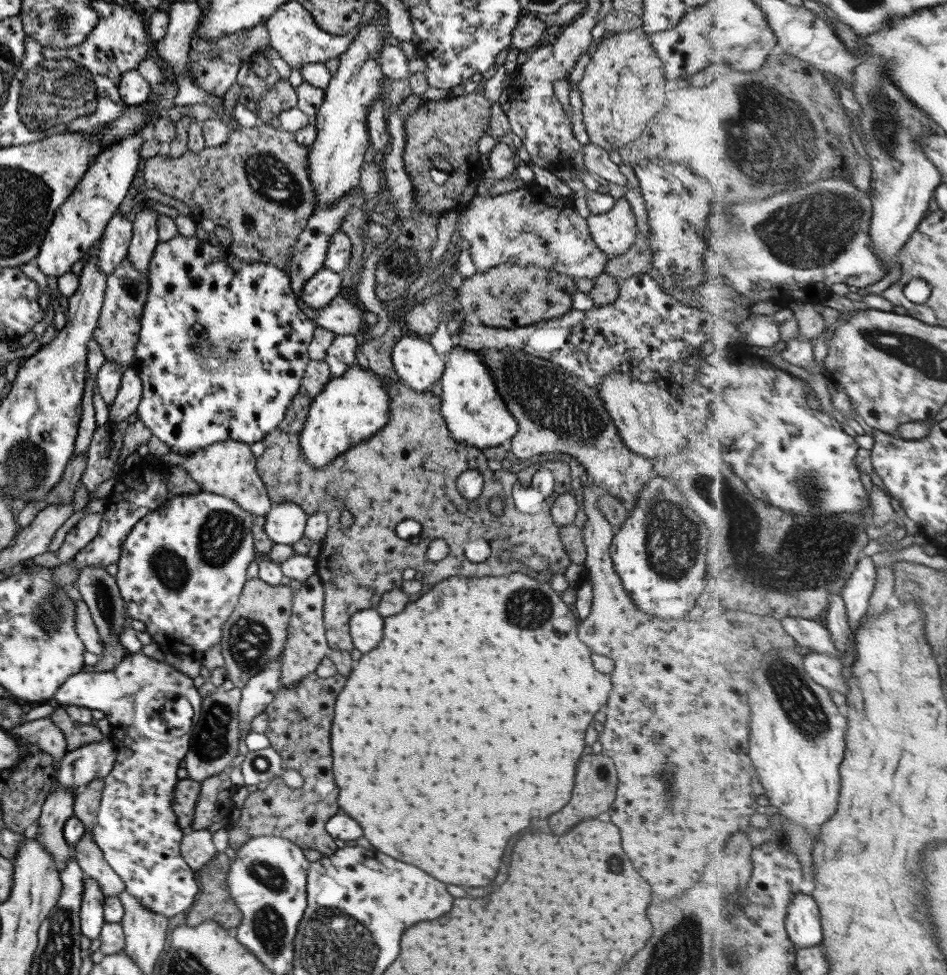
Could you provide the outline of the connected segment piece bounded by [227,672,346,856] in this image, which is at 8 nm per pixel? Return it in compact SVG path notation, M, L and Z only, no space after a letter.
M314 672L306 675L304 680L296 686L286 688L284 684L281 684L280 692L265 709L265 713L269 716L265 735L270 747L279 752L282 757L281 768L296 770L304 778L304 784L301 788L293 788L286 785L282 777L278 776L269 781L264 790L258 789L256 792L250 793L242 806L242 815L239 820L227 826L230 848L237 851L242 844L254 837L277 836L297 844L300 848L318 850L323 856L337 851L335 838L328 834L325 824L338 812L338 804L336 804L338 788L336 788L334 776L332 776L332 752L330 752L330 728L332 726L330 724L334 718L334 700L336 700L338 692L344 688L344 682L346 682L346 678L338 673L328 678L320 678Z

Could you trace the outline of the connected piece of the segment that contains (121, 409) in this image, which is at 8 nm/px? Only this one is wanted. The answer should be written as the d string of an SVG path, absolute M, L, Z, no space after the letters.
M131 366L124 372L120 388L114 402L109 406L109 420L122 422L134 412L142 398L142 381L137 375L137 370Z

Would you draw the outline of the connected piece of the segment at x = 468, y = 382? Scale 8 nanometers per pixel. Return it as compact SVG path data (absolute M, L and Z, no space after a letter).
M455 344L445 361L444 372L439 381L442 384L441 415L450 434L459 443L472 445L480 450L494 448L506 440L512 440L518 432L515 416L497 393L490 369L477 352L463 344Z

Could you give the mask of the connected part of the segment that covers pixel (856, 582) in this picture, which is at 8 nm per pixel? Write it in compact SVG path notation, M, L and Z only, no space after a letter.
M863 556L853 578L846 583L842 595L847 602L849 619L854 629L860 628L863 618L869 614L871 600L878 584L878 569L871 556Z

